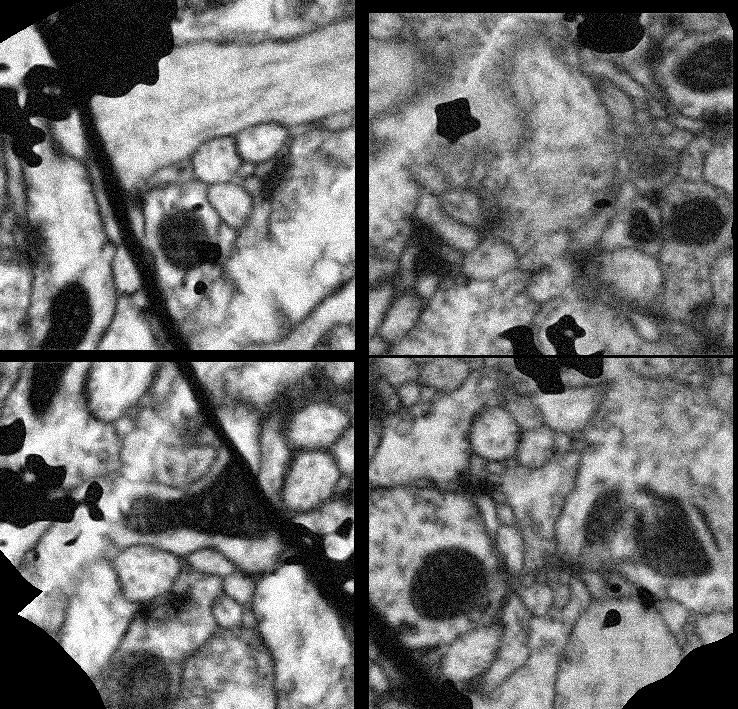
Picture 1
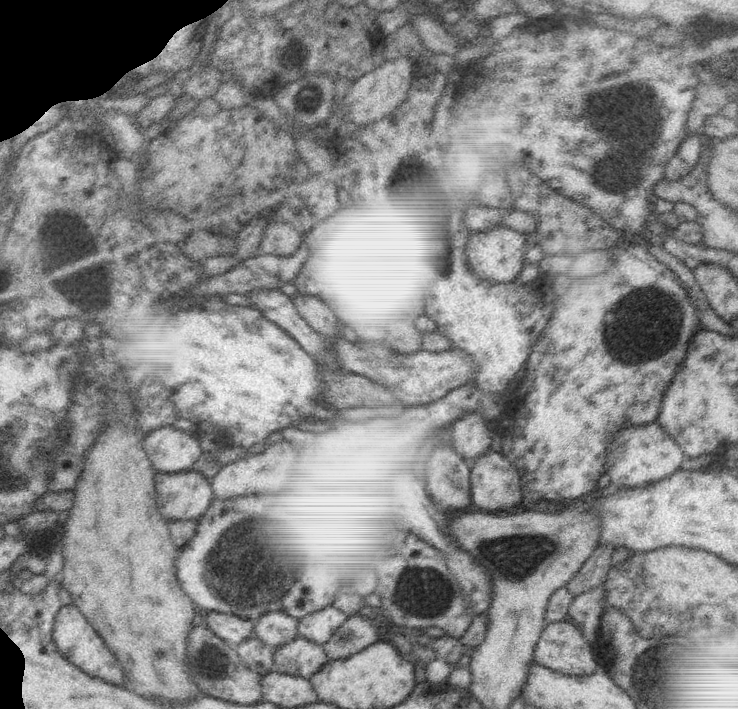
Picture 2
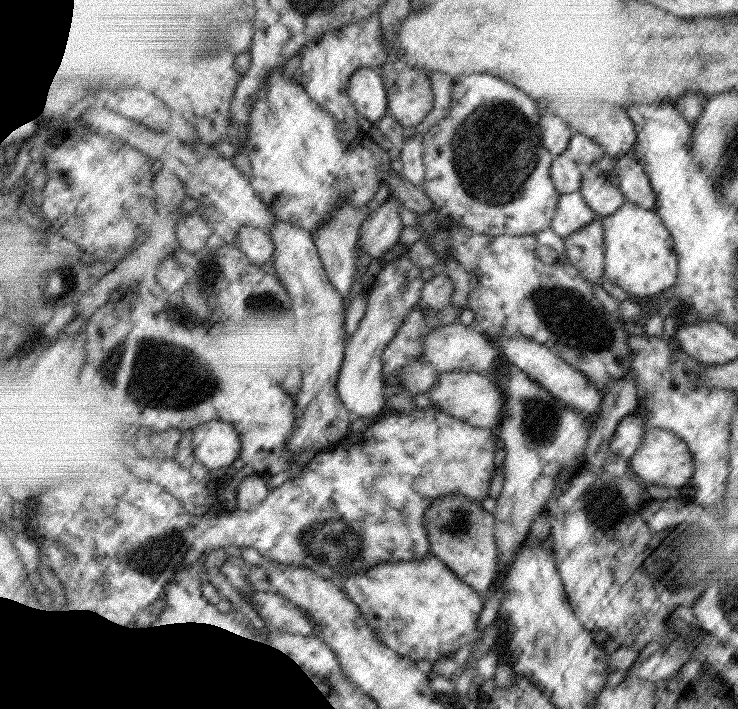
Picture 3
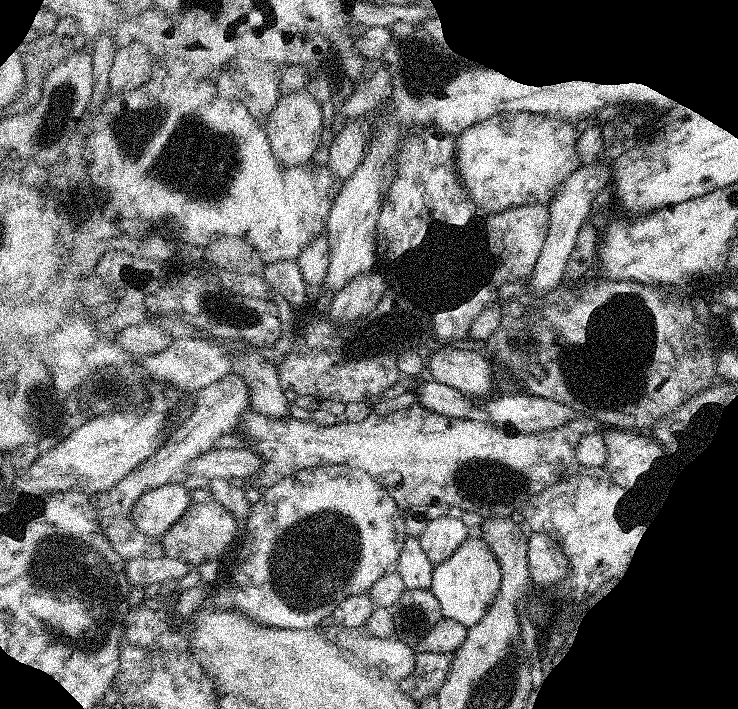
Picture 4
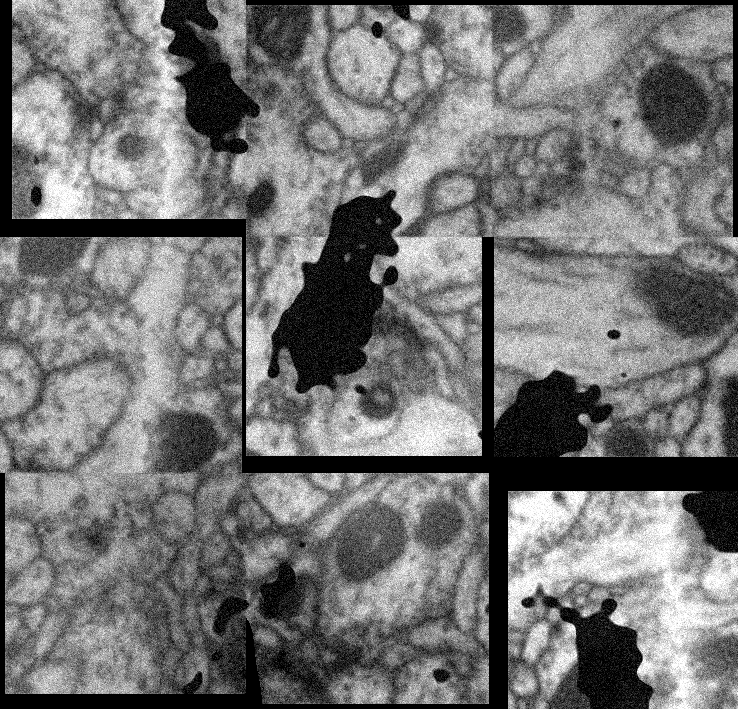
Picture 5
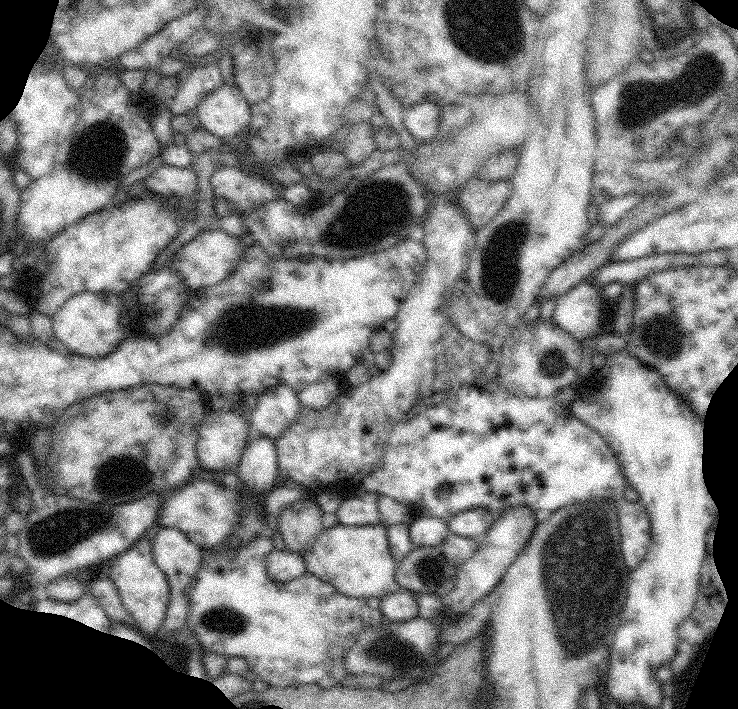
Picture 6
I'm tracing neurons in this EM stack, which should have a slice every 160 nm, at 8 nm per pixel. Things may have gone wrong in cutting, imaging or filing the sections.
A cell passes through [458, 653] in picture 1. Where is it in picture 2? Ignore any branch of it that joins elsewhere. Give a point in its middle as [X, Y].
[726, 295]

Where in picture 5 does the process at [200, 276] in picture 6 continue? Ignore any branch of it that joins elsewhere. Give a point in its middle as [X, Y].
[119, 260]

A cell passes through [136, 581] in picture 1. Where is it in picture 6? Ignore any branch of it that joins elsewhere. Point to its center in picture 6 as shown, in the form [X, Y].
[143, 592]

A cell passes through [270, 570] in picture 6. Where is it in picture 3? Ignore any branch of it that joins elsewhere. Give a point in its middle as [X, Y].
[709, 343]

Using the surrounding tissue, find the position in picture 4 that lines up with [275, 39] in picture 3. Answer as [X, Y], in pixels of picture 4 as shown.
[59, 499]

